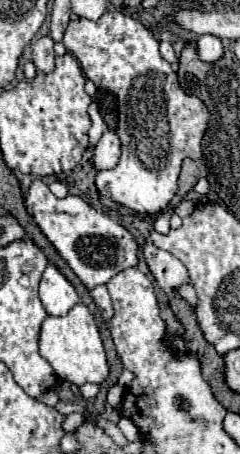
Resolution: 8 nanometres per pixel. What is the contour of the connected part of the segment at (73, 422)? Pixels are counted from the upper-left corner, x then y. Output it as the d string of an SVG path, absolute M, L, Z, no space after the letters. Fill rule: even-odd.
M74 412L74 414L68 414L66 416L66 420L64 420L64 424L62 424L62 428L64 428L64 432L76 432L78 430L78 426L82 426L84 424L84 414L78 414L78 412Z

